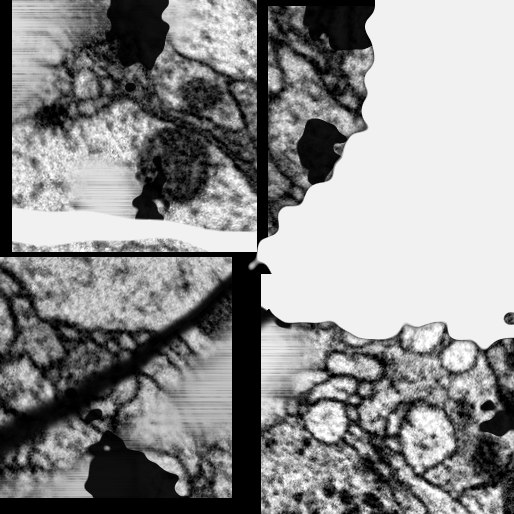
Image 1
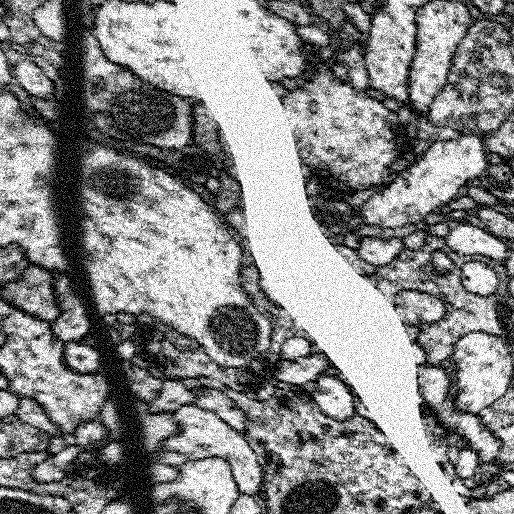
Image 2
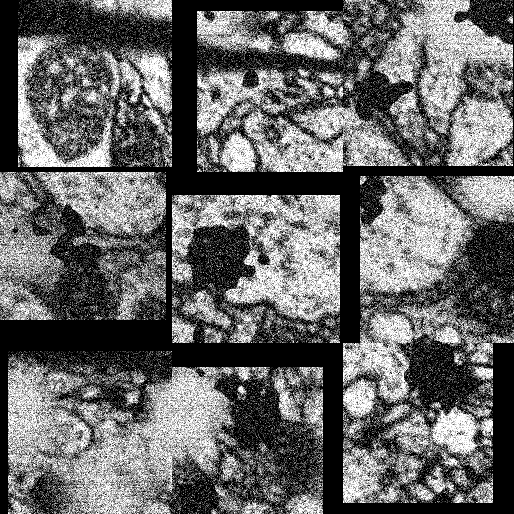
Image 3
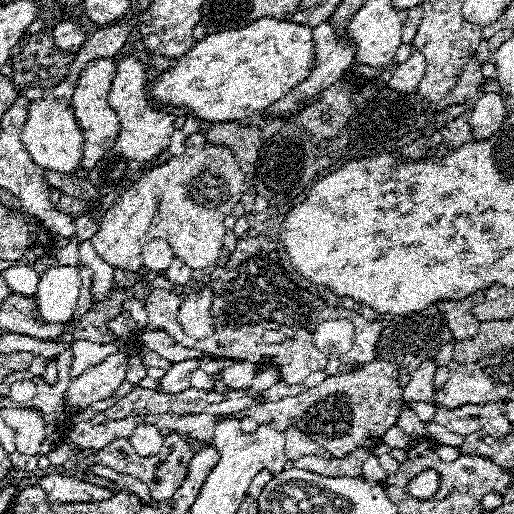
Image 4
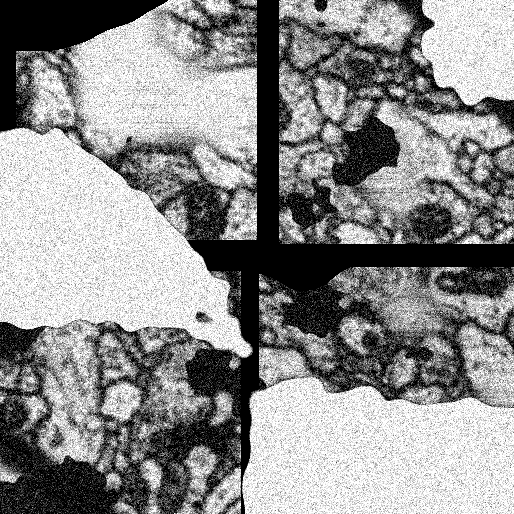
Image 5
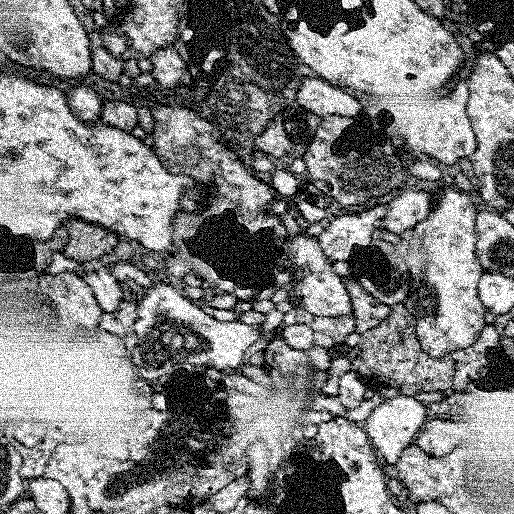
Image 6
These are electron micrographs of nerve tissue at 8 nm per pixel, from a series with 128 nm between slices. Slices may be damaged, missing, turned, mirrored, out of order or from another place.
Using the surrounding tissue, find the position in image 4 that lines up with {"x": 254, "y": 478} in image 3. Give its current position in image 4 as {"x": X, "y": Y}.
{"x": 440, "y": 134}

